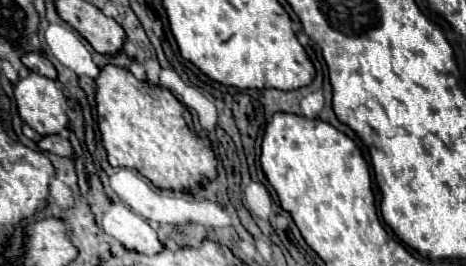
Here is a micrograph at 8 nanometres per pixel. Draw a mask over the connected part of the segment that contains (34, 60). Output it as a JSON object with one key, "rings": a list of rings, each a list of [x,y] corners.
{"rings":[[[27,53],[27,55],[23,57],[23,65],[25,65],[29,71],[39,73],[39,75],[43,75],[43,77],[47,77],[47,79],[53,79],[53,81],[57,79],[57,71],[55,71],[55,67],[53,67],[51,61],[45,59],[43,55]]]}

